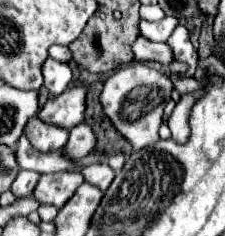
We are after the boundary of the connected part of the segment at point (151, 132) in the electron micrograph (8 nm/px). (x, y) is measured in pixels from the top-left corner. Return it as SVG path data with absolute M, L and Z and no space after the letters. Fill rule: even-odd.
M133 64L119 68L105 80L99 102L103 106L105 116L117 128L117 132L133 146L133 150L143 150L159 140L157 130L161 124L163 108L171 98L171 90L173 86L161 70L151 68L147 64Z

